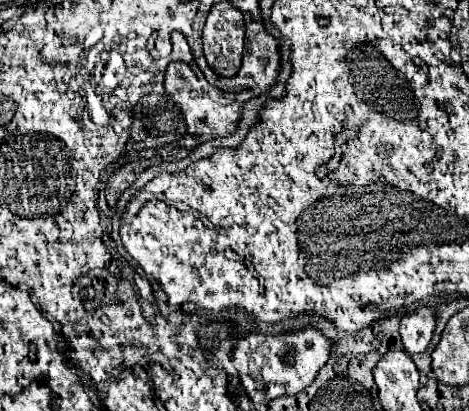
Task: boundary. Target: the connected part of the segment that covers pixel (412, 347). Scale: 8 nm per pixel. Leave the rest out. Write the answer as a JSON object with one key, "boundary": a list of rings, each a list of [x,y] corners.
{"boundary":[[[422,308],[420,312],[406,316],[402,320],[402,342],[408,354],[416,354],[416,352],[424,352],[432,332],[436,326],[436,316],[430,308]]]}

